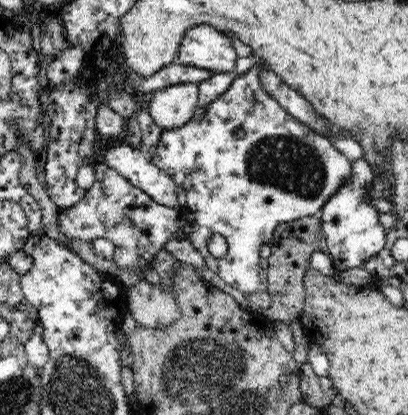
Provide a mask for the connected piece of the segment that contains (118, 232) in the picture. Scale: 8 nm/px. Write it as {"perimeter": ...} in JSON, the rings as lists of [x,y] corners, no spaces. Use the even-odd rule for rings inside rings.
{"perimeter":[[[100,160],[93,163],[95,171],[95,184],[87,189],[84,198],[75,206],[61,210],[59,214],[59,228],[61,233],[69,239],[79,239],[93,243],[97,238],[106,238],[114,245],[115,265],[127,273],[134,269],[148,270],[151,262],[159,251],[162,251],[165,244],[170,240],[178,239],[177,231],[183,229],[183,222],[179,210],[173,209],[153,201],[149,194],[133,186],[121,173],[114,168],[107,166]]]}

